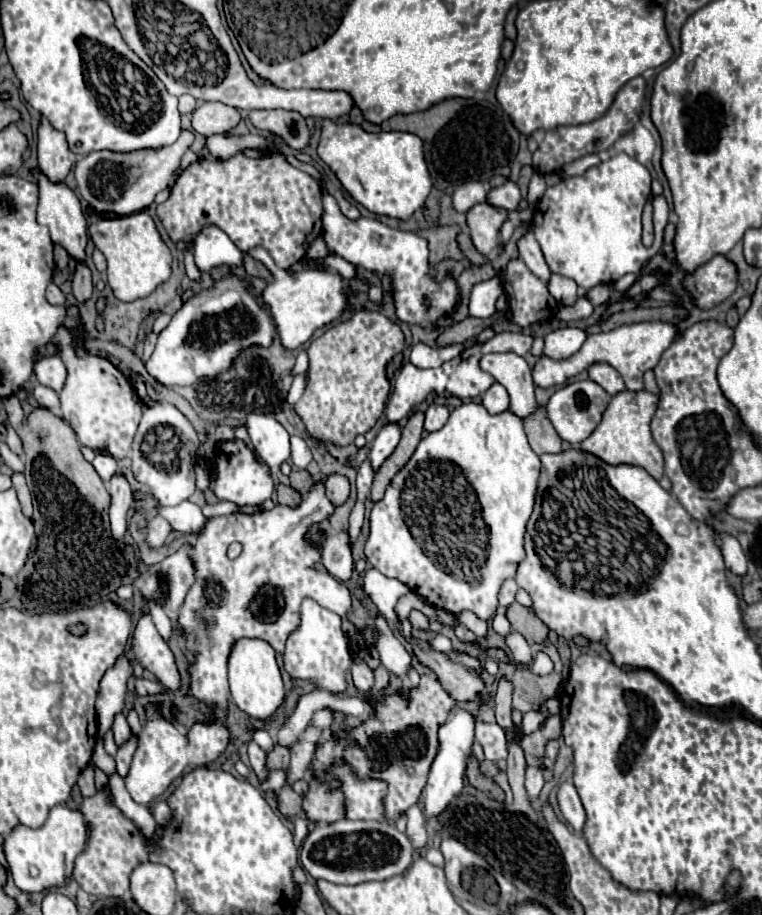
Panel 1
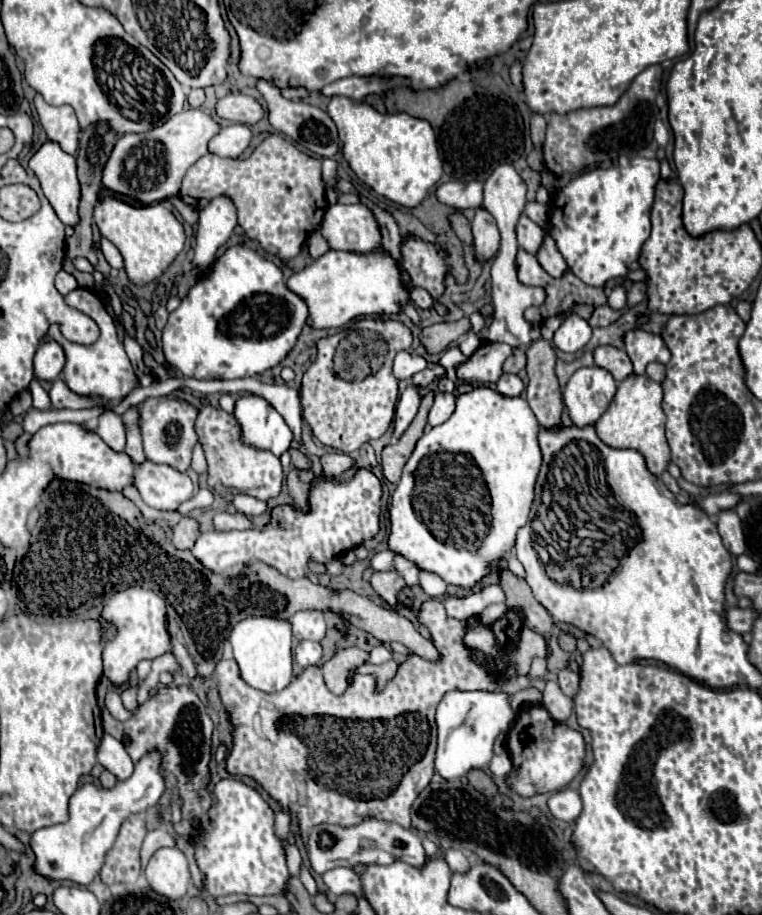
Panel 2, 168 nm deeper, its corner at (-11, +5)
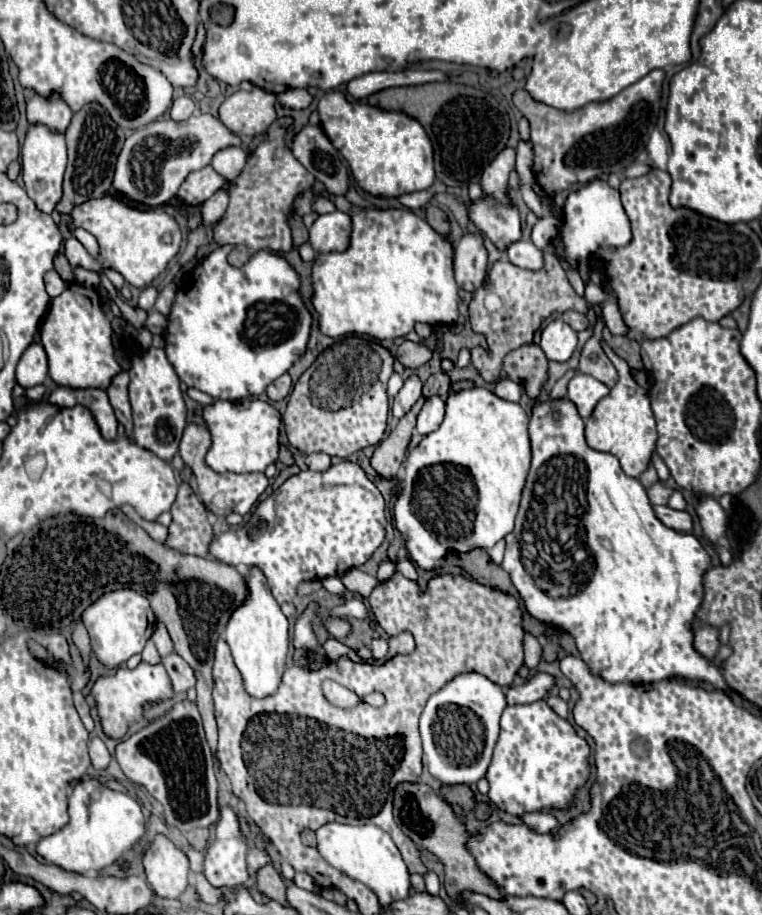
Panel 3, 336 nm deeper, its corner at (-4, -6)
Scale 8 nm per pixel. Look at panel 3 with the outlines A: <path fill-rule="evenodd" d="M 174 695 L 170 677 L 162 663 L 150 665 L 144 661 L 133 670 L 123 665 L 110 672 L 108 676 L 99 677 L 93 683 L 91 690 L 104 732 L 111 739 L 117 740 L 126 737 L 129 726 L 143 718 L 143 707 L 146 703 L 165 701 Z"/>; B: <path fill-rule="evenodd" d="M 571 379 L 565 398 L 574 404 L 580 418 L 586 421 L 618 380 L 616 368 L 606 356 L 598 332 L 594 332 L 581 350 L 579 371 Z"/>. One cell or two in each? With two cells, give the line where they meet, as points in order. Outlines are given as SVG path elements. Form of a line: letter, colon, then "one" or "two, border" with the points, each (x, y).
A: one
B: two, border (579, 372), (592, 375), (611, 388)

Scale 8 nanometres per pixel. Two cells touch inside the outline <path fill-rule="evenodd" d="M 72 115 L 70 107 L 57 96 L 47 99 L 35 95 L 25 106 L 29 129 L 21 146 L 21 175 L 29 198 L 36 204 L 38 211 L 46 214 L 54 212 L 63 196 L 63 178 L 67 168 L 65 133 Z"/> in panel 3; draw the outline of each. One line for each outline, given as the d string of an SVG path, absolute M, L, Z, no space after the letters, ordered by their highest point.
M35 95L25 106L25 116L29 124L48 128L55 135L65 135L72 115L70 107L57 96L47 99Z
M29 124L25 137L19 160L22 164L21 175L23 175L24 187L38 211L52 214L63 196L63 178L67 168L65 135L55 135L55 132L48 128Z

